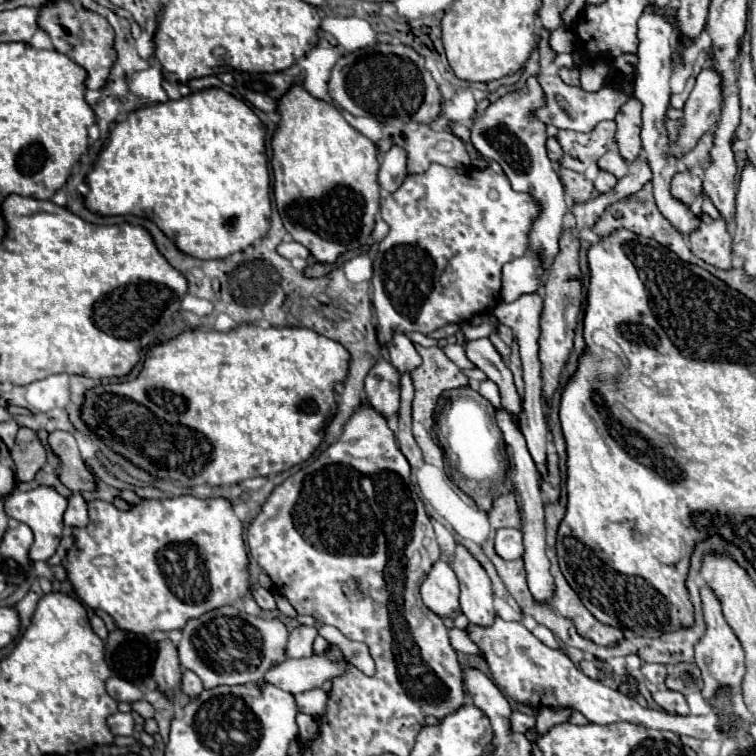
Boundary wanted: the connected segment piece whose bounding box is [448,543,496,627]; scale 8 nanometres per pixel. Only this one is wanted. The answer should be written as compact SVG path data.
M456 543L454 553L450 555L448 565L458 577L460 583L460 609L468 617L470 623L490 625L494 621L494 605L492 605L492 587L490 577L478 559L460 543Z

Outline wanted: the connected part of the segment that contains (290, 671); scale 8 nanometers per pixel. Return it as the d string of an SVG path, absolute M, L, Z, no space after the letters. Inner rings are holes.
M312 655L306 659L286 659L270 667L264 681L296 695L320 687L324 681L340 675L342 671L342 663L332 663L326 655Z

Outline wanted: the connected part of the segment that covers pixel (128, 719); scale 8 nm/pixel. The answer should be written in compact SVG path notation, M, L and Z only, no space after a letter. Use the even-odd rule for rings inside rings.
M114 713L108 717L108 727L114 735L132 735L134 733L134 719L132 713Z

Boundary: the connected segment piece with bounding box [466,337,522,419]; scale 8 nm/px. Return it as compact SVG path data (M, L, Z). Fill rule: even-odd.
M486 337L468 341L466 355L478 369L482 369L488 375L488 379L492 379L498 385L500 397L502 397L502 407L506 411L510 411L514 419L518 419L518 415L522 411L522 403L520 403L520 397L518 397L514 381L512 381L512 371L502 361L502 355L494 349L492 341Z

